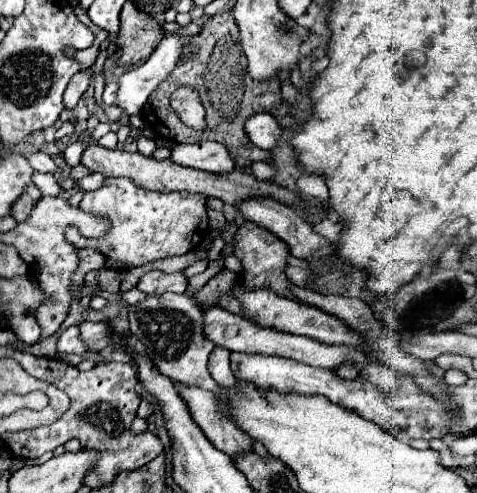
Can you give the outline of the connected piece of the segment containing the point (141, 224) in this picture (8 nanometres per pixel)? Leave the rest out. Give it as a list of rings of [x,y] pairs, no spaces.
[[[105,179],[103,187],[89,191],[79,207],[87,213],[107,215],[111,219],[111,229],[101,239],[87,239],[72,226],[65,229],[67,243],[77,249],[89,247],[99,251],[105,259],[125,263],[127,267],[141,267],[157,259],[185,255],[193,251],[209,233],[205,197],[201,193],[159,193],[135,187],[129,179]]]

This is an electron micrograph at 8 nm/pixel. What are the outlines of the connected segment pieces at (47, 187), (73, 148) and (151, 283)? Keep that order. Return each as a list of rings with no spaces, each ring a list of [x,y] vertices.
[[[35,171],[35,173],[31,175],[31,181],[33,181],[33,185],[35,185],[43,195],[61,195],[61,193],[63,193],[61,187],[57,185],[57,179],[55,179],[51,173],[39,173],[39,171]]]
[[[86,139],[77,140],[75,143],[69,143],[65,149],[63,149],[63,157],[65,157],[65,163],[69,165],[69,167],[75,167],[75,165],[79,165],[79,161],[81,161],[81,153],[83,153],[83,149],[85,149]]]
[[[149,271],[149,273],[145,273],[139,279],[137,288],[149,296],[163,295],[165,291],[185,293],[185,289],[187,289],[187,277],[185,277],[183,271],[175,271],[175,273]]]

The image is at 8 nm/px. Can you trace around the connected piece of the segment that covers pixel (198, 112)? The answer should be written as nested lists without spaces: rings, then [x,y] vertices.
[[[187,85],[177,87],[171,93],[171,107],[175,109],[175,113],[179,115],[183,125],[187,125],[195,131],[205,129],[205,109],[203,109],[195,89],[191,89]]]

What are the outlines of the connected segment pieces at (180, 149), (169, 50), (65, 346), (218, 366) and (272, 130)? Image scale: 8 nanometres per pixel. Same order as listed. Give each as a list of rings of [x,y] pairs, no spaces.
[[[215,141],[177,143],[171,147],[171,161],[209,173],[229,173],[235,167],[227,149]]]
[[[165,35],[147,61],[125,69],[117,81],[117,107],[127,115],[137,115],[147,97],[153,93],[155,85],[165,81],[167,75],[175,69],[179,57],[187,47],[191,45],[185,45],[181,35]]]
[[[71,325],[57,337],[57,351],[59,353],[79,353],[79,355],[87,351],[83,341],[79,339],[79,327]]]
[[[216,346],[208,361],[208,368],[211,369],[211,377],[213,377],[221,387],[227,387],[227,389],[231,389],[231,387],[237,383],[235,375],[231,373],[230,355],[231,352],[228,349]]]
[[[257,113],[245,121],[245,133],[259,149],[273,149],[281,135],[281,127],[269,113]]]

